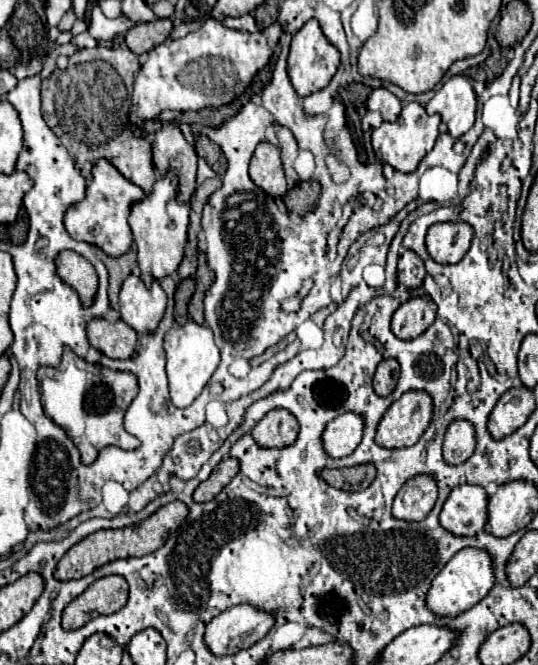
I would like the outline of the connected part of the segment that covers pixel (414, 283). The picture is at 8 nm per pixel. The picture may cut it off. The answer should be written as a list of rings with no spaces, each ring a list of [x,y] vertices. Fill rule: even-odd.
[[[404,250],[398,260],[398,280],[406,288],[418,288],[424,276],[426,276],[426,270],[424,270],[422,258],[412,250]]]

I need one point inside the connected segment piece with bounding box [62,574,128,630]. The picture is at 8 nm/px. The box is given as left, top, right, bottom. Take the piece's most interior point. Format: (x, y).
(107, 595)

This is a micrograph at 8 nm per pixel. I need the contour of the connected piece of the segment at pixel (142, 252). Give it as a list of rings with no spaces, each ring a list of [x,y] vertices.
[[[168,172],[154,182],[150,194],[142,200],[132,204],[130,212],[130,228],[134,234],[134,244],[138,250],[138,268],[144,284],[152,284],[152,280],[160,280],[172,274],[180,260],[184,258],[184,244],[186,244],[186,230],[188,230],[188,214],[190,208],[184,202],[176,200],[178,184],[176,174]]]

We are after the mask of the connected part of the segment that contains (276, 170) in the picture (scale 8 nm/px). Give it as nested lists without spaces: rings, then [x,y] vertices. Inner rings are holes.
[[[262,142],[258,144],[252,162],[250,162],[250,178],[256,186],[266,190],[270,196],[284,196],[288,186],[280,162],[280,148]]]

